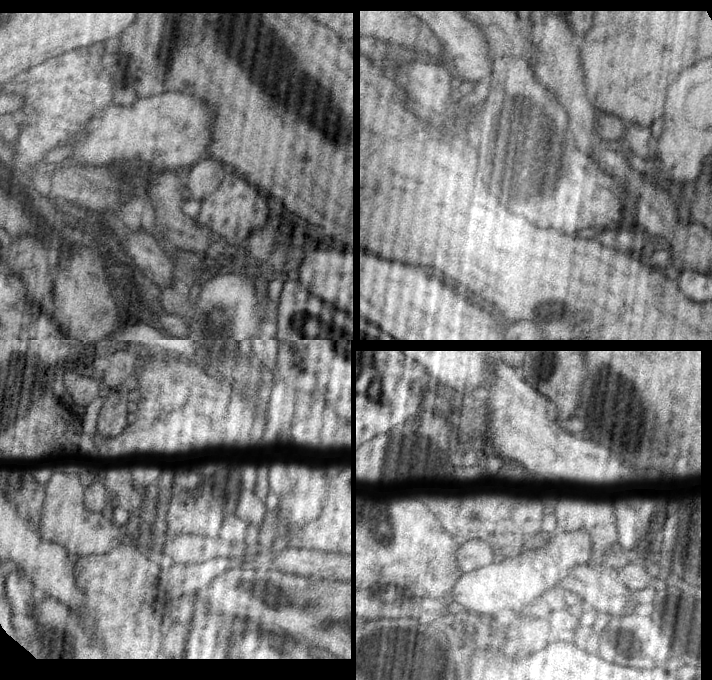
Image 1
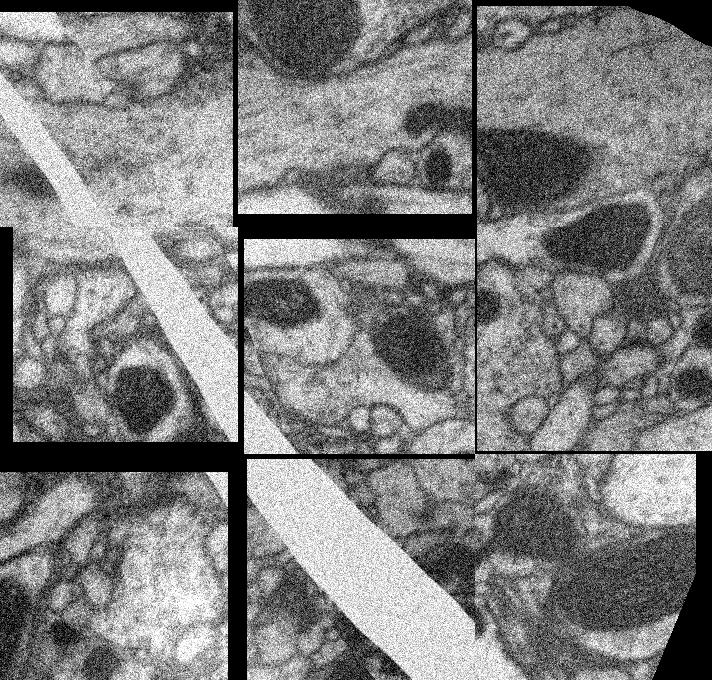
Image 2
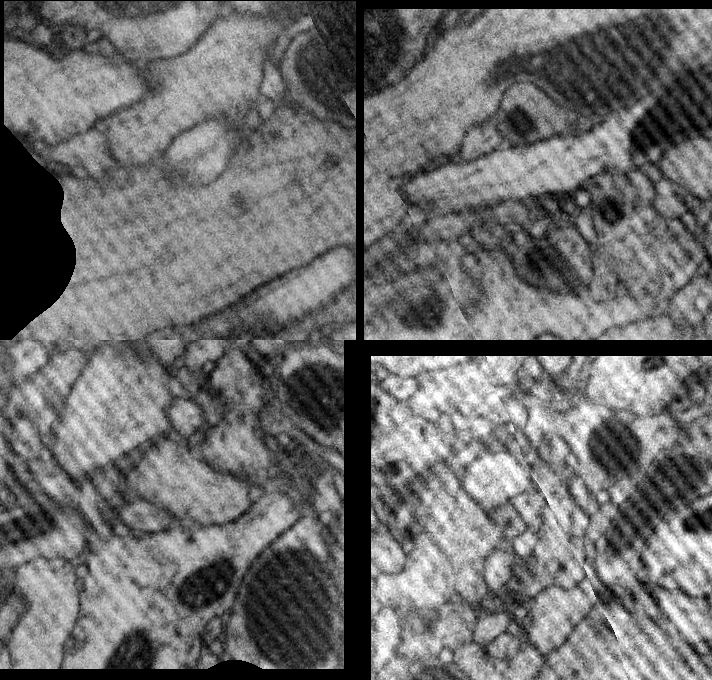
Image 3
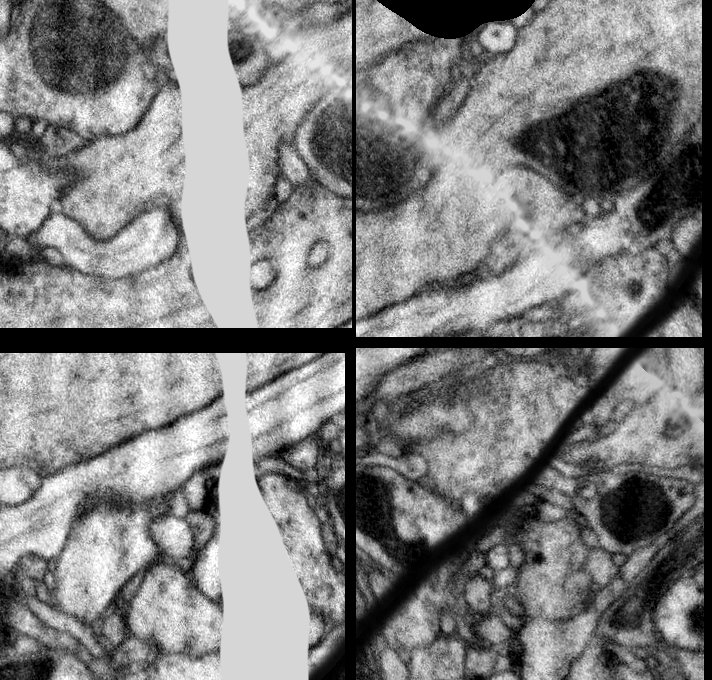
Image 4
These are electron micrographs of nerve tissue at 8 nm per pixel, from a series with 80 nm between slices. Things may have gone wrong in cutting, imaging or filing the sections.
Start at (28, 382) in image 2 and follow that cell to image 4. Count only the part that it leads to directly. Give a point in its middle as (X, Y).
(173, 536)

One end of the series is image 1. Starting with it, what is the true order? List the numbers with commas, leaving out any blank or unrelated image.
1, 2, 3, 4

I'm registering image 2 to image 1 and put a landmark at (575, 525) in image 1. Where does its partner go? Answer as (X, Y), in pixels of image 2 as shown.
(593, 328)

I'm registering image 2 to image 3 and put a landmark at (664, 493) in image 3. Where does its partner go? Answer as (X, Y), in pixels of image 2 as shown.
(445, 571)

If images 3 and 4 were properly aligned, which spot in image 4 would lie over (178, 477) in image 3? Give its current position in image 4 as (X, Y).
(177, 604)

